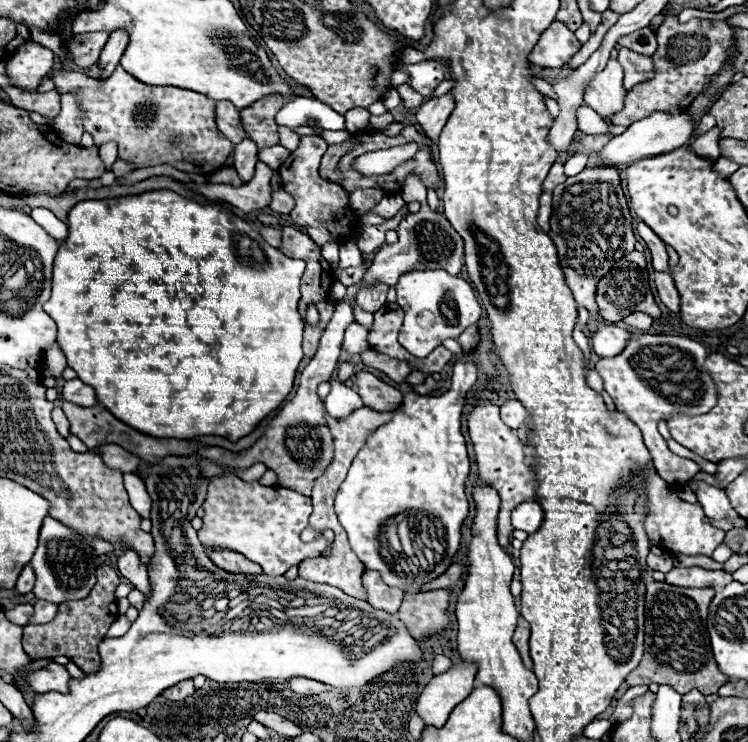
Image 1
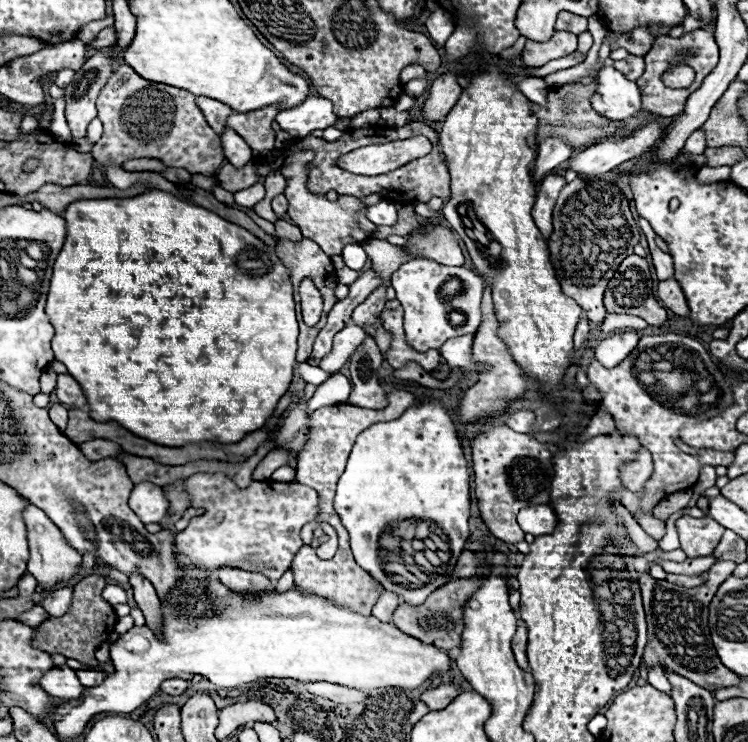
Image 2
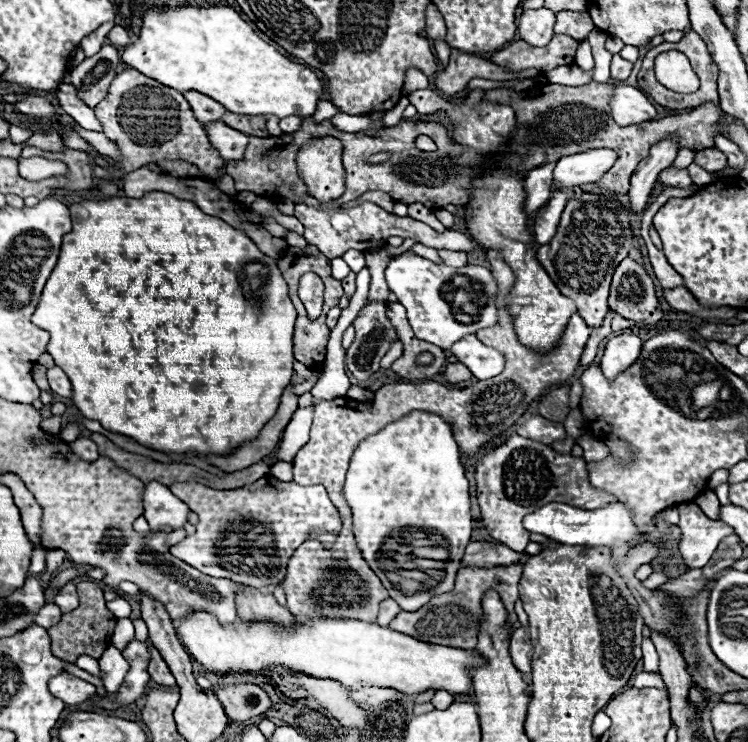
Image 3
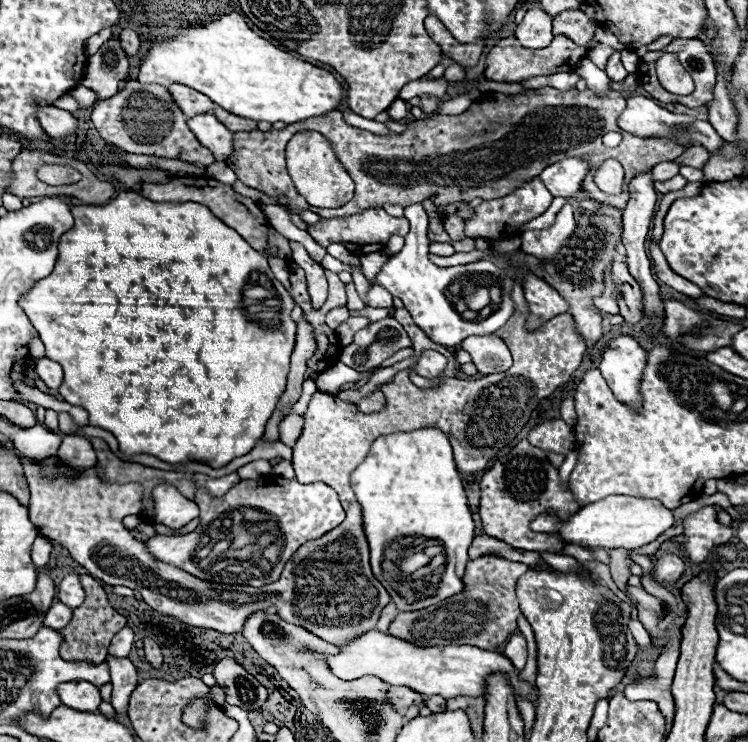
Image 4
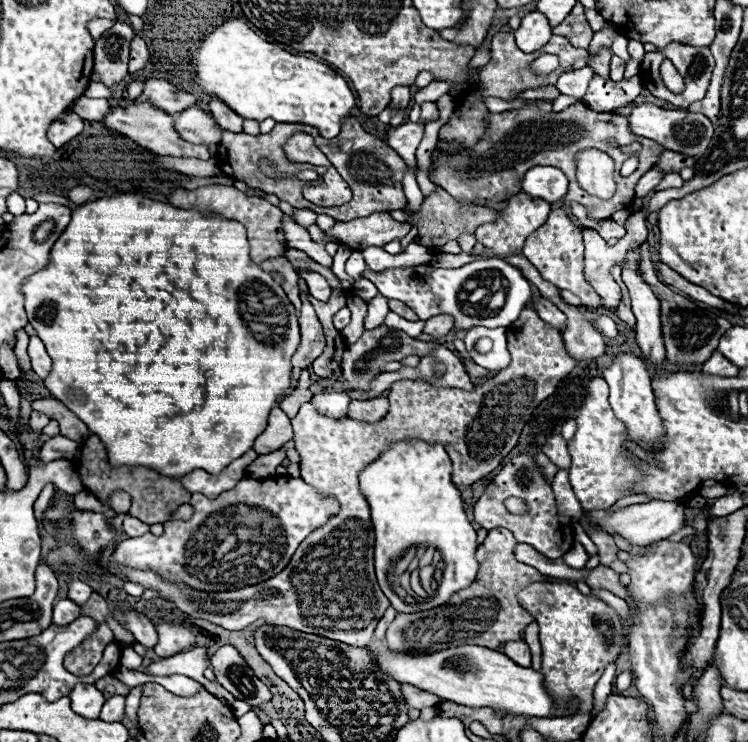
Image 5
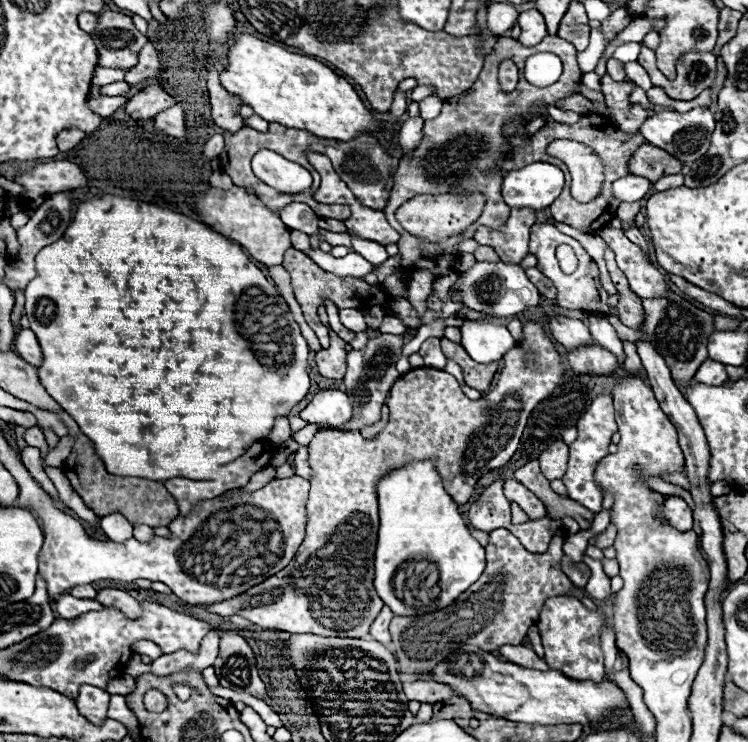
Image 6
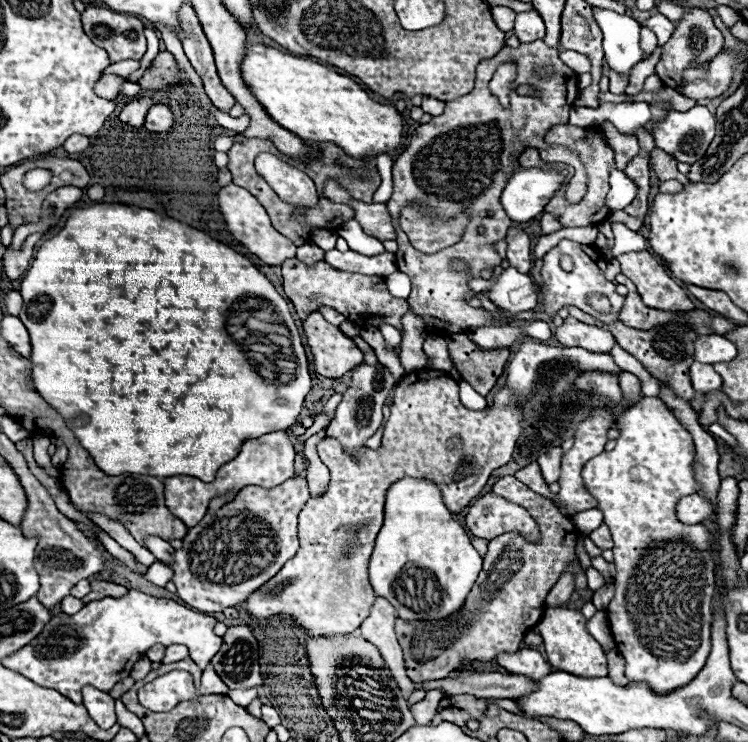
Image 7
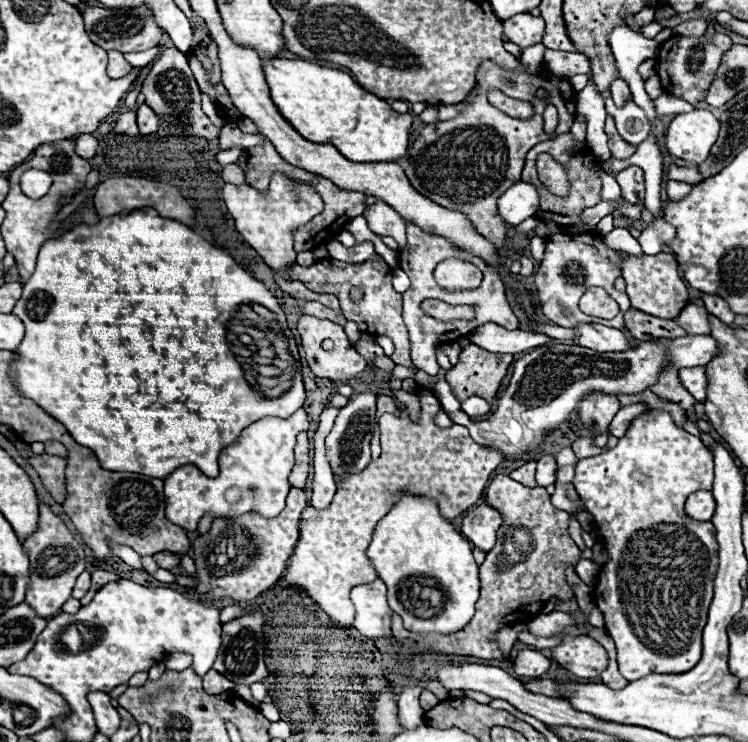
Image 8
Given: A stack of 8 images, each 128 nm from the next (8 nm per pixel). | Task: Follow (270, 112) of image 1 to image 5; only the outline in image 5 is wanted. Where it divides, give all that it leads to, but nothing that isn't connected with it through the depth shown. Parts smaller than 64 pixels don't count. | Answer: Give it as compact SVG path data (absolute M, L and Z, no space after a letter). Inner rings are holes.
M212 98L210 102L210 114L216 120L216 124L222 130L230 130L230 132L242 132L242 116L238 116L228 104L222 104L222 100Z

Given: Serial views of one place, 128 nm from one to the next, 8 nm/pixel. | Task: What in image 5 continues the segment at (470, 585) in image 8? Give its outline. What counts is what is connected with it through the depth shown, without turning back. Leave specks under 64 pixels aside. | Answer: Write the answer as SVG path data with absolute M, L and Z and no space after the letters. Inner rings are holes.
M422 440L398 442L386 450L376 462L372 462L360 474L360 490L366 496L372 510L372 526L376 532L374 544L375 574L396 612L406 614L429 610L446 604L452 594L468 588L478 574L476 560L476 530L466 518L462 508L462 498L450 478L452 462L444 446L430 446ZM412 546L436 548L442 556L444 569L438 594L428 602L408 604L398 598L387 580L388 568L406 554Z

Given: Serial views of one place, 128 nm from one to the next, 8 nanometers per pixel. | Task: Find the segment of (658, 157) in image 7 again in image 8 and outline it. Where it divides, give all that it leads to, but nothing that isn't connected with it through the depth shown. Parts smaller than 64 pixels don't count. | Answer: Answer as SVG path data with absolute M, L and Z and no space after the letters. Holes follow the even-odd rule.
M672 164L670 166L670 172L668 172L668 178L678 180L678 182L686 182L686 184L698 184L702 180L702 174L698 172L698 166L678 168L676 164Z

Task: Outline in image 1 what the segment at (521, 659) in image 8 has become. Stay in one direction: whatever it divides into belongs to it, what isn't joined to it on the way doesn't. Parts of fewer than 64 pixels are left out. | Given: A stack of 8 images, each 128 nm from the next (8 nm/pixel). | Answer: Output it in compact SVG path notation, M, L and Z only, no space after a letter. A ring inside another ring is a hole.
M518 620L518 628L514 632L514 644L522 656L522 662L526 668L532 668L532 660L530 660L530 654L528 654L528 638L530 638L530 628L528 628L528 622L526 620Z

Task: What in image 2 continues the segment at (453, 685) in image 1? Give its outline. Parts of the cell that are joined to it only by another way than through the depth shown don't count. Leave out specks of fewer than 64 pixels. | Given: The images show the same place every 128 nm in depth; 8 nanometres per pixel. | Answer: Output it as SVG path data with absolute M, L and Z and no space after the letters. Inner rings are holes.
M442 684L442 686L434 688L434 690L426 690L426 692L420 696L420 700L426 702L430 710L442 710L442 708L446 708L458 694L460 694L460 688Z

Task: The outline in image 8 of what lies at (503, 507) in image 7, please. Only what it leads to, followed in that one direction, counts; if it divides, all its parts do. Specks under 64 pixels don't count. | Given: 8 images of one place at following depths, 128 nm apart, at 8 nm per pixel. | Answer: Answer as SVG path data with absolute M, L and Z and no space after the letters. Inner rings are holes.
M482 504L472 512L468 512L468 516L462 522L462 534L476 548L490 552L490 548L494 548L496 544L496 532L500 524L502 524L502 516L494 508Z

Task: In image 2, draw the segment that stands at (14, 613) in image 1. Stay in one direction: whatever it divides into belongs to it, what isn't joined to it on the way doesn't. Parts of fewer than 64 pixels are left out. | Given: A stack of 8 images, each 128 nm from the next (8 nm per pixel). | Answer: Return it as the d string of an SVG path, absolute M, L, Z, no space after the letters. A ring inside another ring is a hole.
M34 606L32 610L24 612L24 614L18 618L18 622L24 622L24 624L36 628L36 626L40 626L44 620L48 620L48 618L50 618L50 616L46 616L46 610L44 610L42 606Z

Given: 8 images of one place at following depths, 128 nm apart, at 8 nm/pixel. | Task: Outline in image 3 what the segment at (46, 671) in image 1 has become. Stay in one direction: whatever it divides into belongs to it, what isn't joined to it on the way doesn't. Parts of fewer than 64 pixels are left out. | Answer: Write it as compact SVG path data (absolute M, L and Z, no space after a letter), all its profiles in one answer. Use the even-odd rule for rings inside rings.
M62 672L56 678L52 678L48 686L50 686L50 692L68 706L88 702L96 694L94 684L90 684L86 680L80 680L76 676L68 674L68 672Z

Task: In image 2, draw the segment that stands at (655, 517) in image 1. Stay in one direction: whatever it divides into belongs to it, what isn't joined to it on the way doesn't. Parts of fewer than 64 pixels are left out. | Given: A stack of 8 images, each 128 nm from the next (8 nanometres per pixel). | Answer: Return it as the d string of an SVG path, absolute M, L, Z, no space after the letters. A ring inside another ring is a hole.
M640 448L636 452L634 460L620 466L622 484L636 492L642 490L642 486L646 484L650 474L652 474L652 458L650 458L650 452L646 452L646 448ZM652 512L646 514L646 516L640 516L640 518L638 518L638 524L640 524L654 540L660 540L660 538L664 536L664 532L666 532L666 526L664 526L662 522L658 522L658 520L652 516ZM682 516L676 520L676 530L680 536L682 550L688 554L688 558L698 558L714 552L726 528L722 528L710 516L706 518Z

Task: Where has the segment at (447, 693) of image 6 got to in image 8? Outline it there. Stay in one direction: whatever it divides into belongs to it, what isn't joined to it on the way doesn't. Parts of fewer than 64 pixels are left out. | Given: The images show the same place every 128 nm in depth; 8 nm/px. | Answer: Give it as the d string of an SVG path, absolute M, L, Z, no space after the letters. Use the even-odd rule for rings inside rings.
M528 680L526 688L532 692L540 692L546 696L556 696L558 694L558 684L554 680Z

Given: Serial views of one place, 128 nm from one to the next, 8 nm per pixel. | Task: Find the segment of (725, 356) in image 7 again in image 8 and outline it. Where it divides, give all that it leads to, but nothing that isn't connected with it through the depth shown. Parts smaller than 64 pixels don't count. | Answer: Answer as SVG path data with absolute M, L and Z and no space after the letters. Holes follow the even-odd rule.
M682 336L662 342L640 342L634 350L604 354L576 344L540 346L514 362L514 374L508 388L500 396L498 410L482 422L471 422L470 417L461 411L461 404L445 377L435 384L434 390L452 422L466 426L474 442L482 444L484 448L500 450L504 458L516 458L538 448L538 444L542 444L548 434L558 430L558 426L570 418L586 394L640 394L656 384L658 374L666 366L676 370L704 366L710 362L710 358L716 356L716 352L718 344L710 336Z

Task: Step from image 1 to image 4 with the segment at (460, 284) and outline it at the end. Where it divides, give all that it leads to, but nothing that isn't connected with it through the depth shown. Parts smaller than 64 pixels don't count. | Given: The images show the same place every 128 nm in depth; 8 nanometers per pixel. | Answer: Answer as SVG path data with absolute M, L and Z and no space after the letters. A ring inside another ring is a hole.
M414 202L410 206L404 208L404 218L410 222L410 234L406 236L406 246L392 256L384 268L374 276L372 282L380 284L382 288L386 288L392 296L400 298L404 302L404 308L412 314L414 322L426 332L426 336L442 346L456 346L460 344L466 336L472 334L490 334L496 332L498 328L502 328L502 324L506 324L512 314L514 314L514 302L512 302L512 286L514 280L506 274L504 268L500 268L498 264L494 264L492 260L480 260L480 262L472 262L472 264L464 264L464 266L452 266L452 268L440 268L434 266L428 260L428 214L424 210L424 206L420 202ZM474 274L492 274L498 278L498 286L502 288L502 302L498 306L496 312L492 312L484 322L470 322L464 320L456 308L450 304L450 300L446 298L446 290L452 282L458 280L458 276L474 276Z

